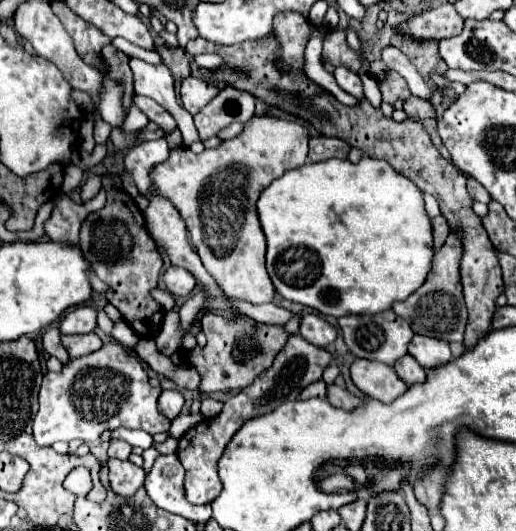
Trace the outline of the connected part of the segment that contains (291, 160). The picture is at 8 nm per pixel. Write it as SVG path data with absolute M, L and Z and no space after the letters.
M253 116L249 122L245 122L245 130L237 138L225 140L221 142L221 146L203 150L201 154L193 154L189 148L179 146L171 150L169 158L163 164L155 166L151 172L157 192L161 196L167 196L185 220L191 242L197 248L205 270L213 276L217 286L235 300L249 304L273 302L275 288L265 270L265 236L255 212L255 202L259 198L259 192L267 188L275 178L279 178L285 170L303 166L307 162L307 142L309 130L297 122L273 116Z

